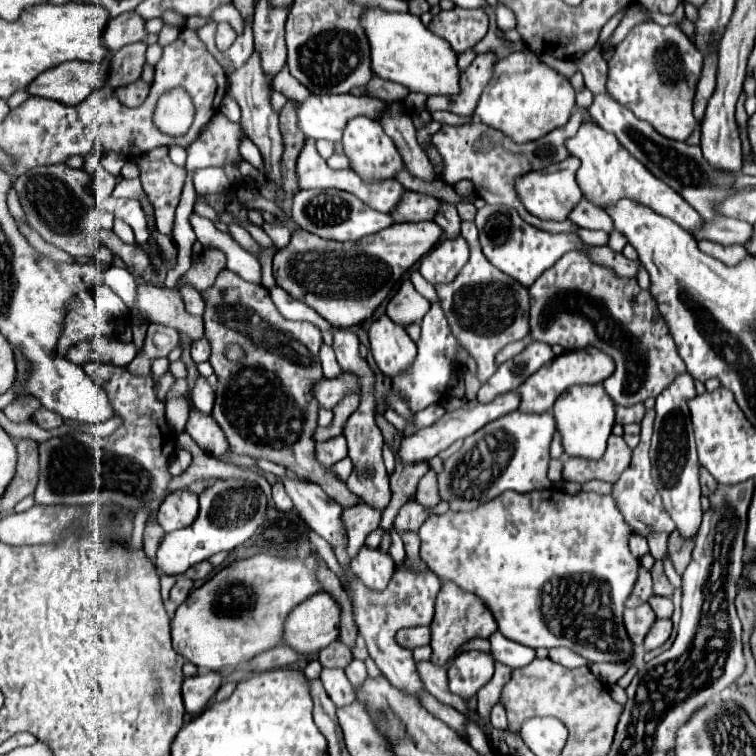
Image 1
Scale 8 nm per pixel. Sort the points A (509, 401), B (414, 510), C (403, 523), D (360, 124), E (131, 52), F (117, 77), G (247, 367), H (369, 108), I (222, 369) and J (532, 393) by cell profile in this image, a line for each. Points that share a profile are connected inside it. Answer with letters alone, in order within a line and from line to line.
A
B C
D
E F
G I
H
J

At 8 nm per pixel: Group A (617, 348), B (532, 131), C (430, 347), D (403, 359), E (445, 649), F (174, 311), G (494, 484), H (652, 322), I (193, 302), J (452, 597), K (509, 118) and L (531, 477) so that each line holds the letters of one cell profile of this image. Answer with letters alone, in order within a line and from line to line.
A H
B K
C
D
E J
F
G L
I

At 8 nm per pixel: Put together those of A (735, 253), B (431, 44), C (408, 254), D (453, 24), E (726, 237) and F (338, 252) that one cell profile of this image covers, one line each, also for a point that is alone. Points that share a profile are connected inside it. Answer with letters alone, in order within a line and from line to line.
A
B
C F
D
E

